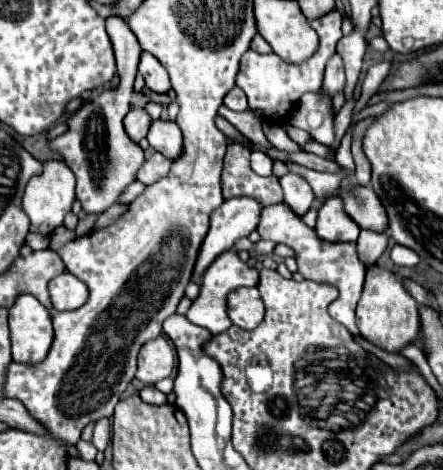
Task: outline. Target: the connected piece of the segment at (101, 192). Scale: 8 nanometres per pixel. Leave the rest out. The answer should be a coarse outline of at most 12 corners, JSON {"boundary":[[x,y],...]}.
{"boundary":[[123,17],[107,19],[121,83],[51,141],[77,177],[85,213],[119,201],[143,165],[123,117],[141,55]]}

